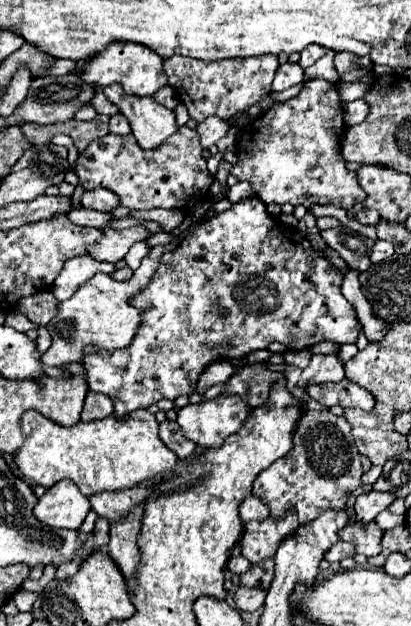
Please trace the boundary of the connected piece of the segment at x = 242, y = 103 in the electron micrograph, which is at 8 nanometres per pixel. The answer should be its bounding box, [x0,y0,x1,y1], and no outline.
[164,55,278,123]

